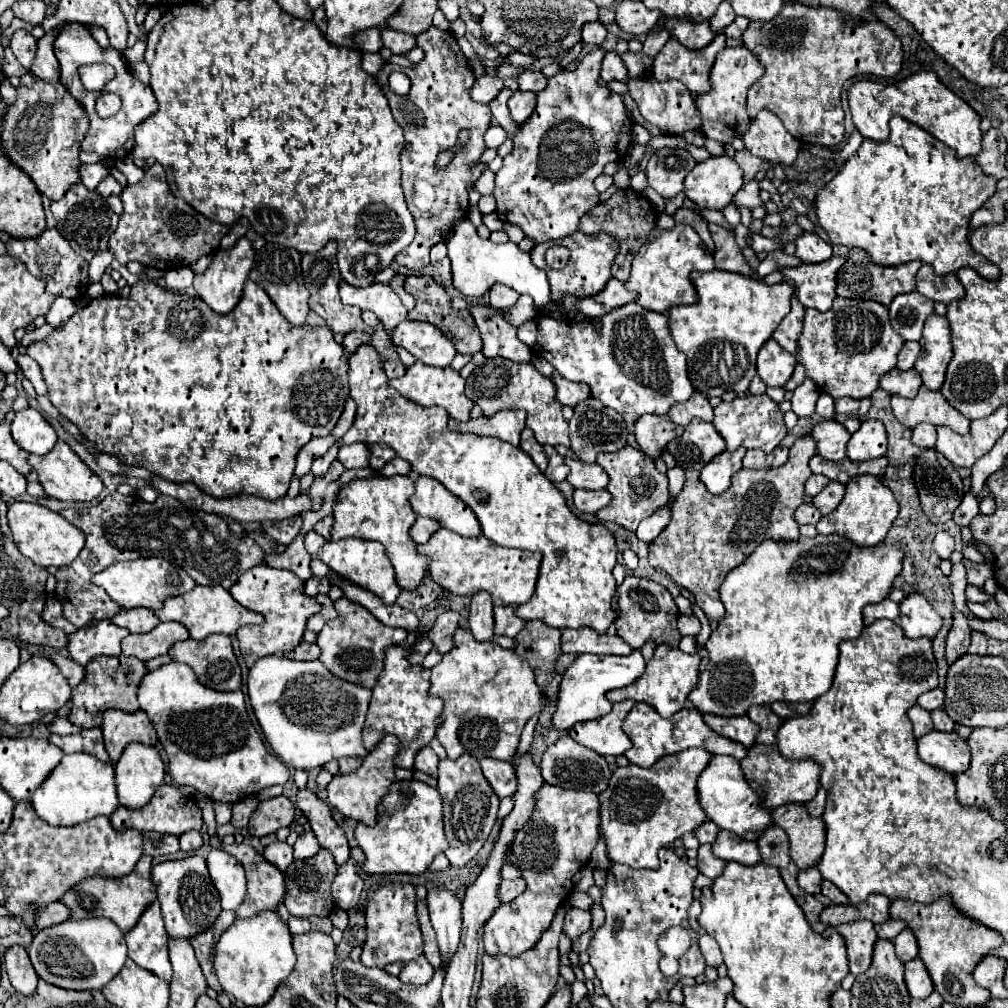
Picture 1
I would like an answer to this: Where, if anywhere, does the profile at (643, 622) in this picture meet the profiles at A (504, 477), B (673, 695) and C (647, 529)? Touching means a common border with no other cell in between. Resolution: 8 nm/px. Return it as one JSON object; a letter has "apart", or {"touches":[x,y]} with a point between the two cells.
{"A":{"touches":[613,603]},"B":{"touches":[668,644]},"C":"apart"}

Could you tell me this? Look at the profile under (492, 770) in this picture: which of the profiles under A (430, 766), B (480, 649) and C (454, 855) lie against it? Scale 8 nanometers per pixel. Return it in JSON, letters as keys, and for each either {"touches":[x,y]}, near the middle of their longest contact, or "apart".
{"A":"apart","B":{"touches":[494,758]},"C":{"touches":[487,781]}}

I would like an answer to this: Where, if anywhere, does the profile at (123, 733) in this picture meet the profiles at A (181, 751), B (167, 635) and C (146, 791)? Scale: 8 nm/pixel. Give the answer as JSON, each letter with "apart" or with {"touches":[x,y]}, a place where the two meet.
{"A":{"touches":[150,722]},"B":"apart","C":{"touches":[129,744]}}

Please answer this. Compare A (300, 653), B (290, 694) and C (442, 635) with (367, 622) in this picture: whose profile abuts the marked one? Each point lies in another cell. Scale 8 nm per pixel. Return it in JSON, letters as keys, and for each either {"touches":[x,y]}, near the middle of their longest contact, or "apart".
{"A":{"touches":[319,649]},"B":{"touches":[342,678]},"C":"apart"}

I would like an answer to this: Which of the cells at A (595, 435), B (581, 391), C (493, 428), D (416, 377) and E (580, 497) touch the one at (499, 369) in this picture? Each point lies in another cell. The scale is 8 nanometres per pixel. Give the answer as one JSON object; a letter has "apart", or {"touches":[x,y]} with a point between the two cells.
{"A":{"touches":[569,434]},"B":{"touches":[555,392]},"C":{"touches":[510,409]},"D":{"touches":[466,393]},"E":"apart"}

